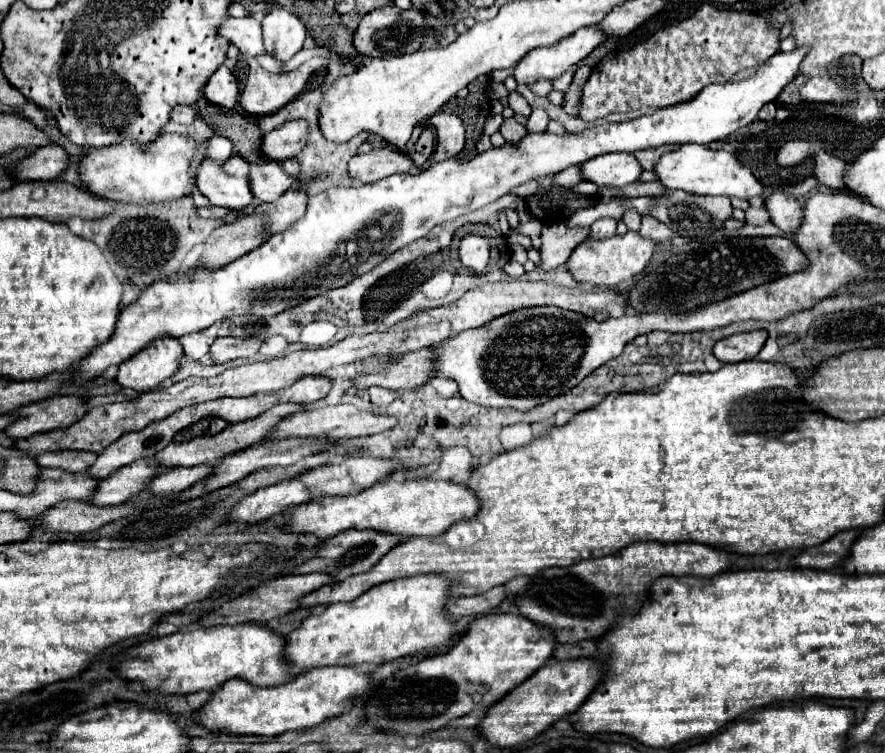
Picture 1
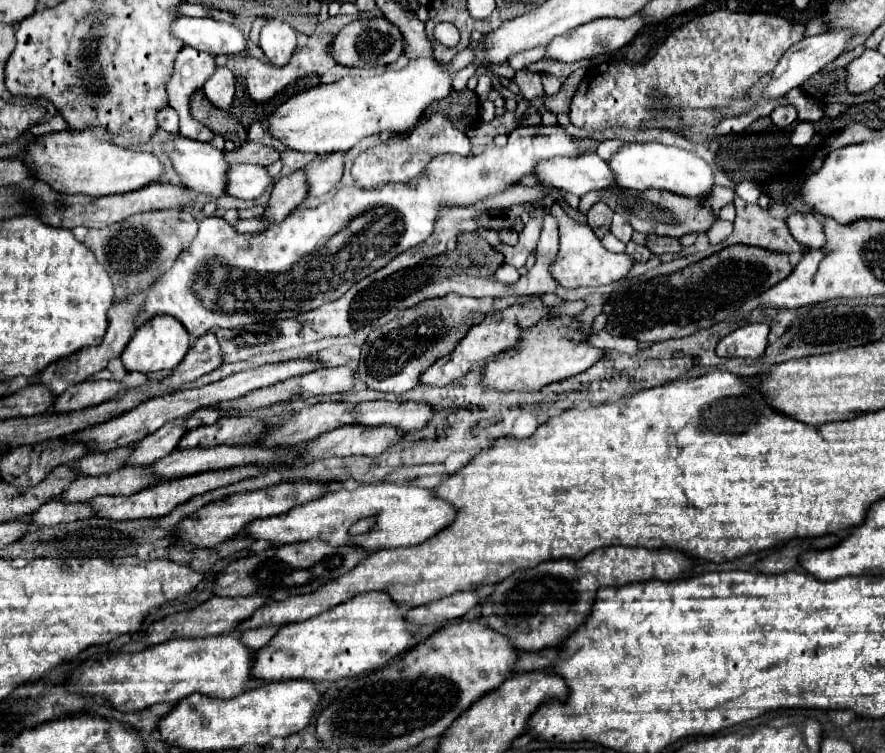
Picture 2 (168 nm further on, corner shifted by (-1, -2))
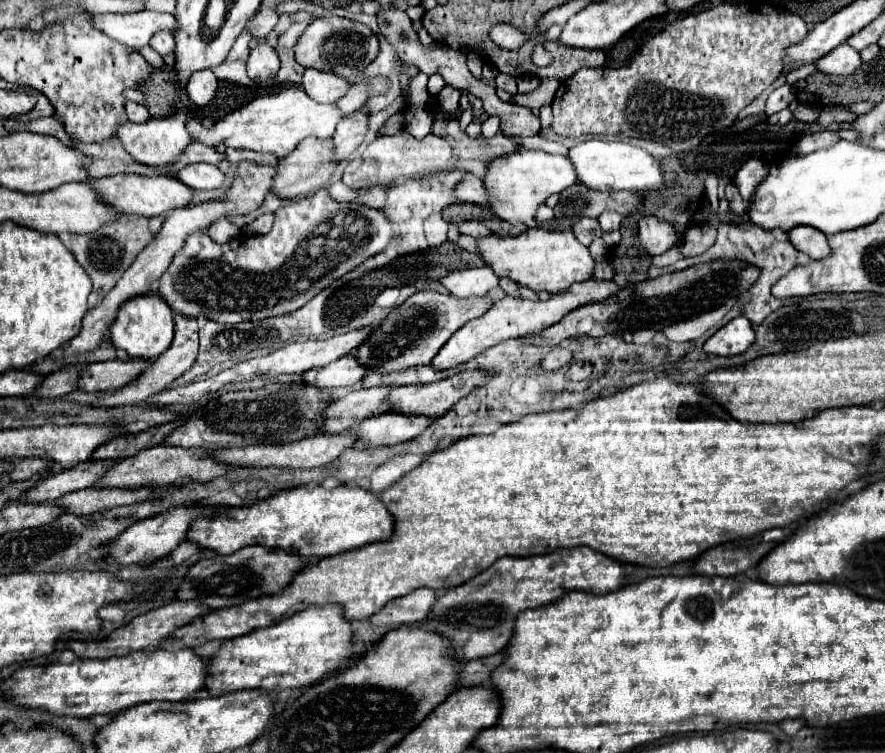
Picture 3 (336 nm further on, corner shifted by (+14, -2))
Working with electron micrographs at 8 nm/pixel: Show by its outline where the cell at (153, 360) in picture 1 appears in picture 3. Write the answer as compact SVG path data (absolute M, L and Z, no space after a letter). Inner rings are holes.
M145 294L137 298L129 298L129 302L123 302L117 310L117 318L111 332L111 342L117 348L123 348L133 358L159 358L173 340L173 310L169 310L169 304L161 300L159 294Z

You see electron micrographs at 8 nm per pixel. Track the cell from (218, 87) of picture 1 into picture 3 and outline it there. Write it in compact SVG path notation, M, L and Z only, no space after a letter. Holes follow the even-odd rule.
M199 70L199 72L193 72L189 82L187 82L187 94L189 94L189 100L197 106L205 106L213 100L217 92L217 78L211 70Z

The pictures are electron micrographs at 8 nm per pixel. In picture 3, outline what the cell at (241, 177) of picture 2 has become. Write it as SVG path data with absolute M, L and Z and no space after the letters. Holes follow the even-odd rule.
M189 164L177 178L193 190L213 190L225 182L225 174L215 164Z

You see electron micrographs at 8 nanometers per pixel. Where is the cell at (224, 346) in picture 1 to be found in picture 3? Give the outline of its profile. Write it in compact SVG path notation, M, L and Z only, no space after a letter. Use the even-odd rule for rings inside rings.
M175 314L175 338L171 342L171 346L155 360L151 362L151 366L131 384L127 384L125 388L117 390L115 394L101 394L101 402L97 406L105 406L105 408L111 408L111 406L125 406L125 404L143 404L149 396L153 394L159 394L161 390L165 390L165 386L175 380L177 376L181 376L185 370L189 370L193 364L195 364L195 358L197 358L197 348L199 348L199 336L197 336L197 320L195 318L189 318L189 316L183 316L183 314Z

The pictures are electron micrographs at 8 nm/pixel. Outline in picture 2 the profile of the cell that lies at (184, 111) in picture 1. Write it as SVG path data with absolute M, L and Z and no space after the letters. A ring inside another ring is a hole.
M164 108L164 110L160 110L160 114L158 114L158 126L160 126L162 130L178 132L178 122L180 122L180 118L178 118L178 114L176 114L174 108Z

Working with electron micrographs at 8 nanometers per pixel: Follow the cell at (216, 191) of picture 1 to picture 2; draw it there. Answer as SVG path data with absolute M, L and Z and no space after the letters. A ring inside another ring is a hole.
M188 138L172 140L164 146L164 150L170 154L174 170L178 172L178 176L182 178L182 182L190 190L194 190L198 194L214 196L214 198L220 198L220 196L228 194L228 180L226 178L228 178L230 164L224 156L224 150L218 150L218 148L212 148L206 142L194 142L194 140L188 140Z

